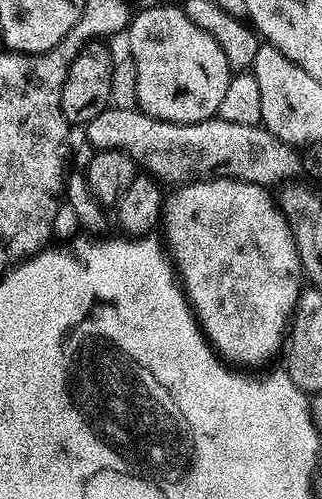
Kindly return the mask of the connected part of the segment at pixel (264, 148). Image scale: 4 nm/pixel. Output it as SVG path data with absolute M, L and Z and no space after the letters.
M108 107L97 118L85 125L84 136L97 151L116 151L126 153L135 163L153 179L161 183L174 182L179 186L194 180L239 179L251 184L280 186L295 181L302 170L302 160L293 145L282 143L267 128L256 125L243 126L234 122L226 122L219 116L198 123L174 124L167 120L154 119L138 108L118 110Z

